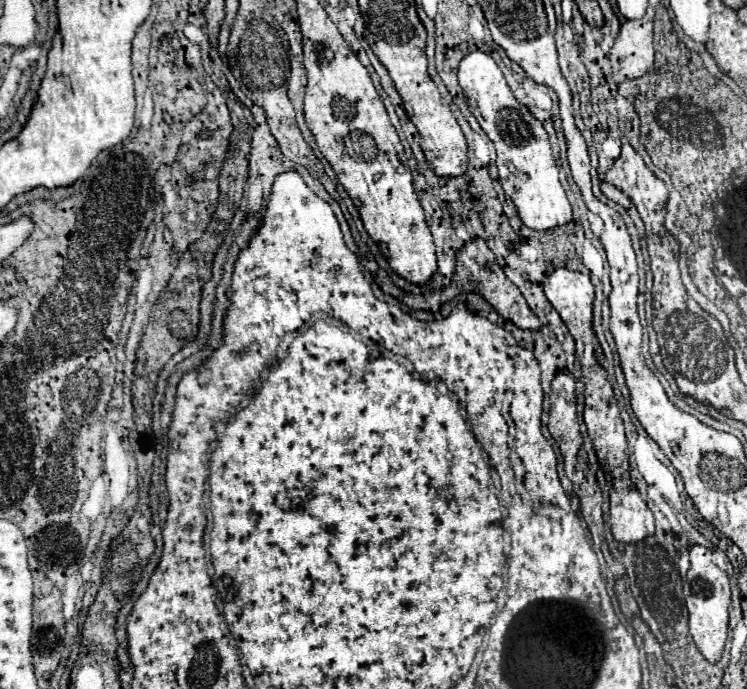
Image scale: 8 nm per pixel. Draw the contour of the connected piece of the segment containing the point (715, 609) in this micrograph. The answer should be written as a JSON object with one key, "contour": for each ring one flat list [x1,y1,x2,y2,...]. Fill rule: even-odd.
{"contour":[[702,545,690,549,690,569,686,573,690,583,692,597,686,597,686,607,690,613,690,631,698,651,710,661,716,663,722,657,724,643,728,637,728,607,730,607,730,579,720,571,712,561,712,551]]}

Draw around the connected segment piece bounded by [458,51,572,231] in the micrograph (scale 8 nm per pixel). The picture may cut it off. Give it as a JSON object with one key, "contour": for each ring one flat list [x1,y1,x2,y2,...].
{"contour":[[482,51,466,55,458,67,458,81,472,115,496,147,500,185,504,193,514,201,522,223,536,231,566,225,572,219,572,209,558,179,558,167,550,151,548,133,544,131,542,123,528,111,528,107,514,97,496,61]]}

